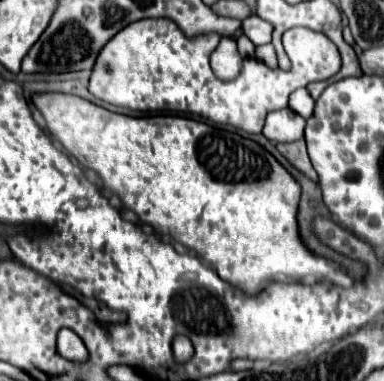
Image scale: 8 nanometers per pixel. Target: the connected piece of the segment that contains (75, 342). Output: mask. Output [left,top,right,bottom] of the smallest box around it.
[57,328,89,364]

